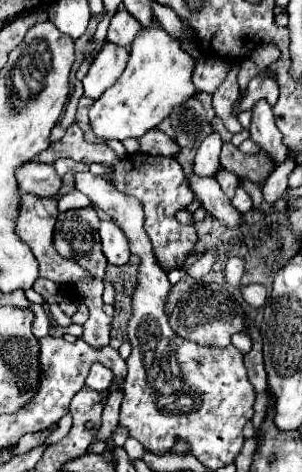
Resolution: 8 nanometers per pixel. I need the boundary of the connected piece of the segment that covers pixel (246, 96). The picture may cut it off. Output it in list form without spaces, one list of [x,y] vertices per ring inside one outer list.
[[[259,73],[257,77],[251,79],[249,87],[245,89],[241,101],[239,101],[239,111],[247,111],[247,109],[253,109],[253,105],[261,99],[267,99],[271,105],[275,105],[279,97],[279,87],[277,87],[277,81],[273,75],[263,75]]]

